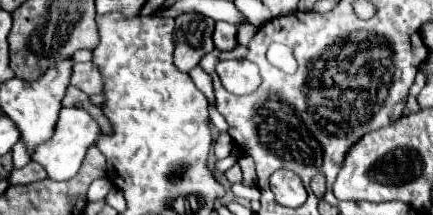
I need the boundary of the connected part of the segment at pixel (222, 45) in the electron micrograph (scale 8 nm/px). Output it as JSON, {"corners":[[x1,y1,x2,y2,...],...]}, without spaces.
{"corners":[[217,22,213,40,219,50,233,50,237,46,237,26,229,22]]}

